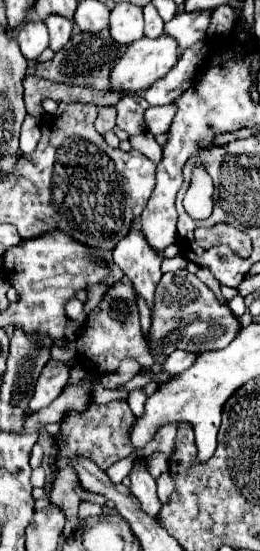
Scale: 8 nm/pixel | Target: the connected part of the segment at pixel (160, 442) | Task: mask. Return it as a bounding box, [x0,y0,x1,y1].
[141,424,177,456]

